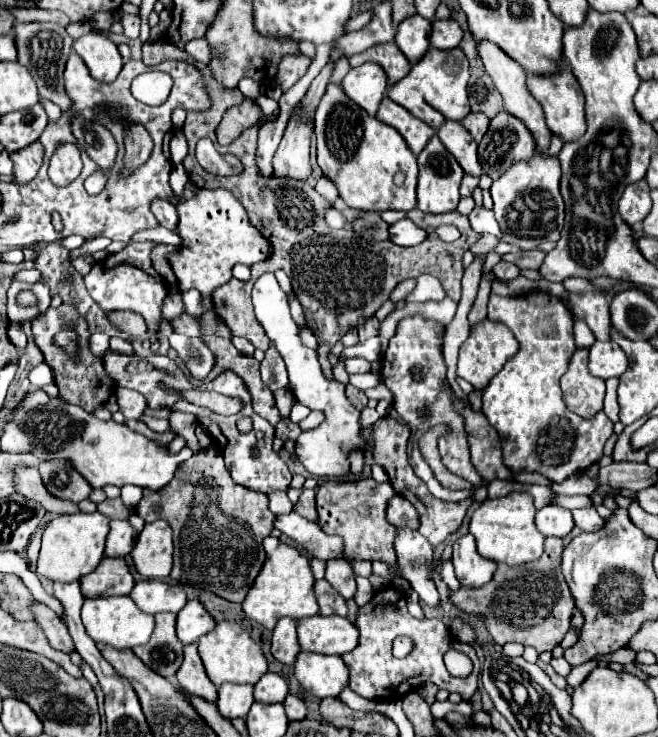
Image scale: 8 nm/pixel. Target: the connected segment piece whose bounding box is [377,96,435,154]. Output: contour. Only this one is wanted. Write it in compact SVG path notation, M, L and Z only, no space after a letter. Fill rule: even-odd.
M389 96L383 98L379 112L377 112L377 120L393 126L405 138L405 142L413 150L413 154L419 154L425 148L425 144L429 142L429 138L435 134L433 128L429 128L425 122L421 122L419 118L409 114L403 106L395 104Z

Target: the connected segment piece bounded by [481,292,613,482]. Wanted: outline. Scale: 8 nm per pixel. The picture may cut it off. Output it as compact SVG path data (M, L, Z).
M529 292L523 296L489 296L489 320L503 322L515 334L521 344L519 352L503 366L503 370L491 378L487 388L483 390L483 408L481 412L489 420L489 424L497 430L503 450L503 464L513 470L529 470L539 472L553 482L563 482L565 478L583 472L591 464L599 462L603 456L603 444L613 434L613 424L605 416L605 412L597 412L597 416L585 420L571 412L559 388L559 378L565 374L569 358L577 348L573 342L573 314L567 310L561 298L545 294L545 292Z

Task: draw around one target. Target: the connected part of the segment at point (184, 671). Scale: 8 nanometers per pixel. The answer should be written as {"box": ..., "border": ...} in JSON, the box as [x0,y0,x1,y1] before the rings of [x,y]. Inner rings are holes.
{"box":[177,644,217,702],"border":[[[189,644],[183,648],[185,652],[185,660],[181,664],[181,668],[177,670],[177,682],[183,690],[187,690],[193,696],[205,698],[209,702],[217,700],[217,686],[213,686],[213,682],[207,678],[203,662],[197,654],[197,644]]]}

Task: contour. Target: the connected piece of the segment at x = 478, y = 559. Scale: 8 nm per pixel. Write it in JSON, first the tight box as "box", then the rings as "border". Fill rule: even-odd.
{"box":[453,534,497,588],"border":[[[471,534],[461,536],[453,544],[453,566],[457,580],[465,588],[481,588],[493,578],[497,568],[493,560],[487,560],[477,552],[475,538]]]}

